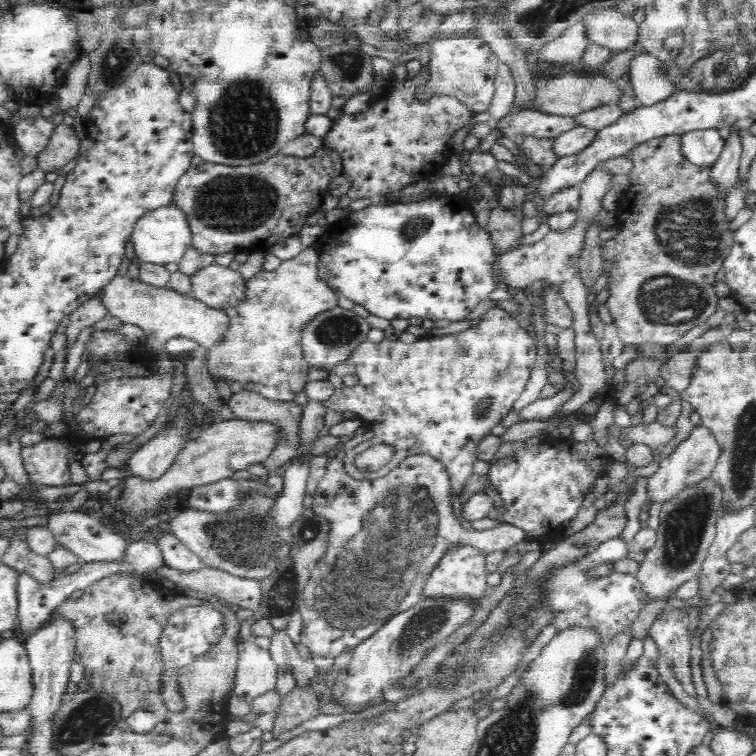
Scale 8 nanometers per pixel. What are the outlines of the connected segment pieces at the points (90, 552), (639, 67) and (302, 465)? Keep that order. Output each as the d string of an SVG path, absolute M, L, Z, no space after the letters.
M47 509L45 527L54 535L56 542L67 547L73 551L82 562L105 562L108 560L120 560L119 556L126 546L126 541L113 534L108 528L105 528L99 519L82 513L82 511L72 511L70 510L50 510Z
M642 51L635 56L628 72L634 94L642 105L658 104L679 90L679 84L668 75L666 63L652 53Z
M306 458L305 462L294 462L287 466L284 474L284 491L277 498L272 509L274 517L282 525L290 525L304 510L303 499L307 494L307 473L310 459Z

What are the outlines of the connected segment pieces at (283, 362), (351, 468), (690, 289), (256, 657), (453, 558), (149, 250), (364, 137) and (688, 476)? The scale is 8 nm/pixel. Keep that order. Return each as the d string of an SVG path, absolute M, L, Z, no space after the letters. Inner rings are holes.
M315 247L304 248L296 256L281 260L275 269L262 268L252 278L245 280L243 295L223 310L229 319L224 332L206 349L203 360L206 376L238 382L244 389L276 402L293 401L298 394L304 392L304 387L310 382L308 374L312 370L312 361L306 359L306 351L302 347L302 332L316 316L332 310L338 304L332 288L317 275L318 259Z
M492 306L492 308L488 308L481 318L478 326L474 328L469 328L462 332L456 332L455 334L444 334L442 336L432 335L430 333L424 335L423 337L418 337L415 342L406 343L401 342L398 338L394 338L390 340L388 338L383 339L380 343L371 343L366 340L352 352L352 356L347 358L345 361L339 362L336 366L333 366L330 369L330 374L327 379L335 386L335 391L332 393L332 396L329 396L326 400L328 403L328 407L330 409L345 411L352 410L357 414L358 420L361 420L366 426L368 426L369 432L371 432L372 436L368 440L364 440L364 442L360 442L360 444L356 444L355 448L347 454L344 458L345 469L348 474L358 480L361 478L367 478L368 480L373 477L381 477L386 473L390 472L390 470L395 469L396 465L400 464L408 454L419 453L419 452L430 452L435 458L438 458L443 464L447 465L448 473L452 476L453 483L453 497L456 502L458 501L458 497L460 497L462 484L468 480L468 476L473 473L472 464L476 461L476 444L485 438L486 436L491 434L491 429L499 424L499 421L508 414L508 407L512 404L512 401L524 390L525 384L529 379L530 373L532 372L532 367L536 358L535 344L534 338L532 334L514 318L513 315L507 313L506 310L502 309L500 306ZM346 376L356 376L356 384L352 384L352 386L348 386L346 382L344 382L344 378ZM380 444L384 444L384 446L388 446L390 450L392 450L392 454L390 454L390 460L382 466L382 468L378 468L376 472L360 472L360 468L356 468L356 458L362 454L368 448L374 448L374 446L380 446Z
M683 135L660 136L644 144L639 144L634 150L625 154L625 159L629 160L631 167L627 172L627 177L631 182L631 186L620 197L617 210L620 213L615 218L613 228L616 228L614 236L608 238L606 242L600 245L602 255L602 270L607 278L608 299L605 302L612 318L613 324L618 330L618 335L622 342L626 344L634 344L637 342L653 342L659 345L667 346L678 340L686 334L691 328L697 324L702 324L710 318L710 315L718 309L720 297L716 294L714 286L716 286L716 274L722 270L726 258L732 252L732 246L736 243L736 232L732 230L732 218L728 218L726 214L726 196L729 193L724 187L720 187L716 181L712 181L712 168L715 163L696 164L694 161L686 159L684 155L684 137Z
M236 633L237 669L233 694L247 702L256 700L277 686L278 663L270 651L260 648L252 638Z
M467 546L450 550L428 578L422 594L481 597L488 585L484 560L486 554Z
M173 202L153 208L136 221L131 241L136 256L142 260L165 265L169 262L180 261L184 253L193 248L192 229L190 228L190 221L188 221L188 213Z
M422 68L418 76L409 77L404 82L396 79L393 81L394 95L391 98L373 99L365 112L339 115L333 122L333 127L323 137L324 146L332 148L333 152L337 153L341 158L343 172L351 176L350 188L344 194L344 198L348 200L384 196L392 190L404 188L412 182L422 182L440 172L442 160L448 157L445 156L444 145L474 114L452 96L439 94L430 89L426 68Z
M702 423L694 425L694 428L688 432L688 436L676 444L672 454L662 458L656 473L648 477L648 503L664 502L684 486L692 486L696 484L695 482L710 476L722 452L723 444L717 438L715 430Z

